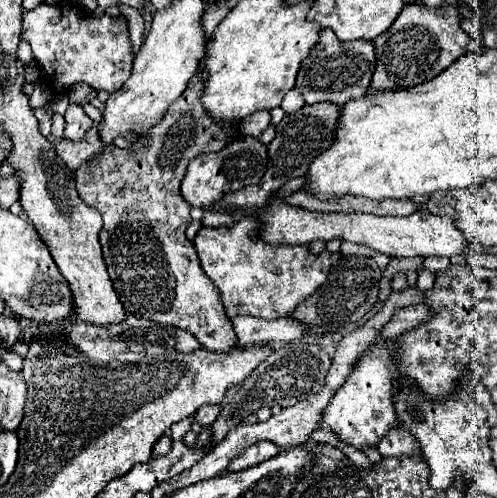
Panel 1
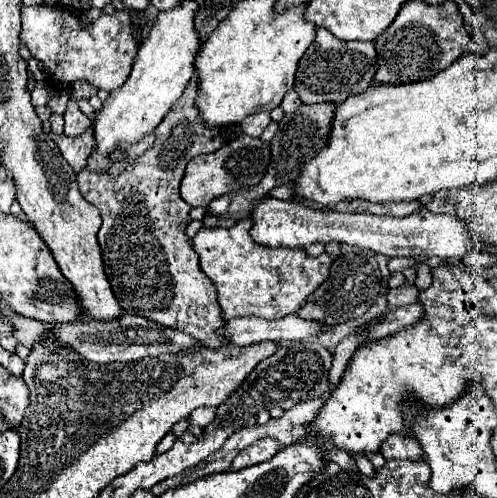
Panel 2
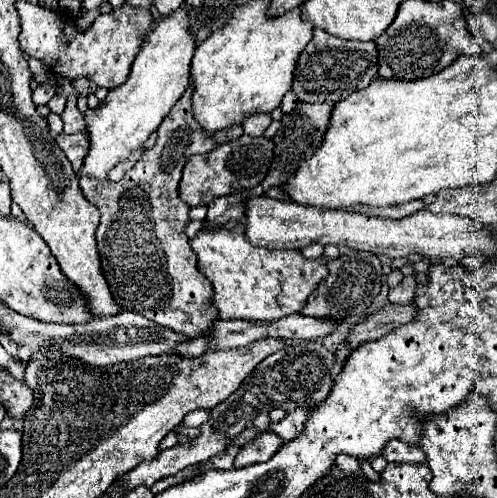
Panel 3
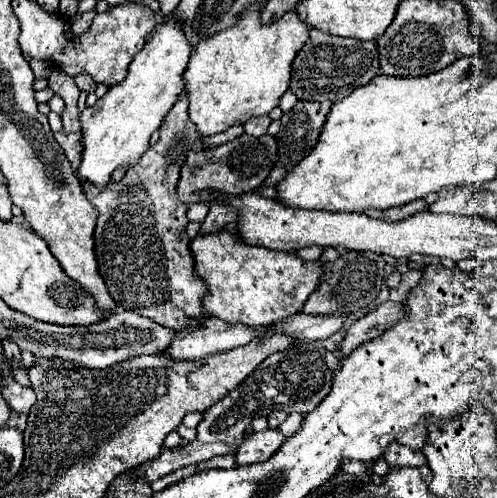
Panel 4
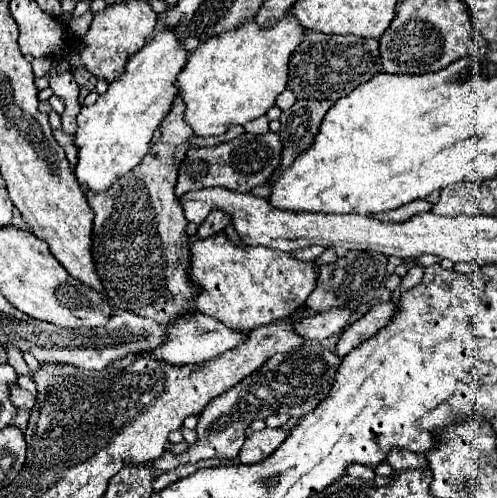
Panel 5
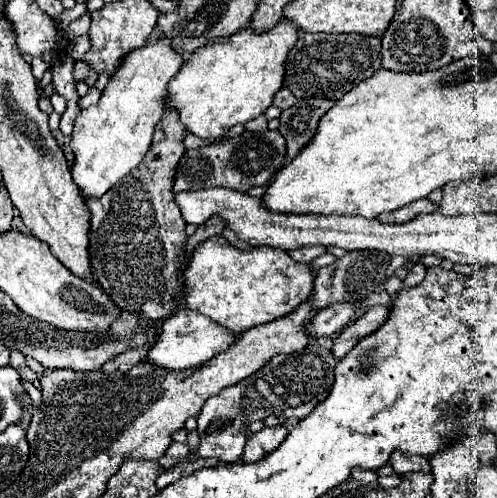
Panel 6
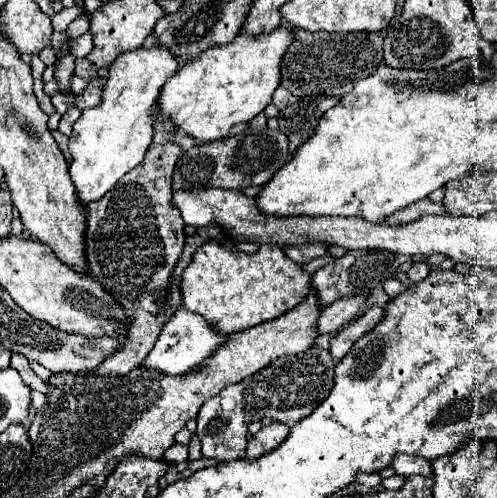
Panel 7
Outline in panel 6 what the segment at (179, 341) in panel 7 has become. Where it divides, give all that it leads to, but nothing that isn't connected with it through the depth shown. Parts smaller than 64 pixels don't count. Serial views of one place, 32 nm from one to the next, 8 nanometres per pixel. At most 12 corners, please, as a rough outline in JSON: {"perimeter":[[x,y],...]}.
{"perimeter":[[182,308],[162,324],[152,364],[180,372],[238,338]]}

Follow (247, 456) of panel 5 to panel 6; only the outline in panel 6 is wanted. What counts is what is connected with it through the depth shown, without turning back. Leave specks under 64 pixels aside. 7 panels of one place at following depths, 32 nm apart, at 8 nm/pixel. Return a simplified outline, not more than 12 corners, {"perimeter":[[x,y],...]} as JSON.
{"perimeter":[[286,426],[250,434],[242,462],[262,460],[288,436]]}

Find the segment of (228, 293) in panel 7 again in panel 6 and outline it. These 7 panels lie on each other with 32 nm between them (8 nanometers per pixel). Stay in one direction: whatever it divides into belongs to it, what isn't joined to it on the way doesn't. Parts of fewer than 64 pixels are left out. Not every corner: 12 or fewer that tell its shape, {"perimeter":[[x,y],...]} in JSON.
{"perimeter":[[224,236],[192,250],[188,308],[236,334],[294,312],[310,264]]}

